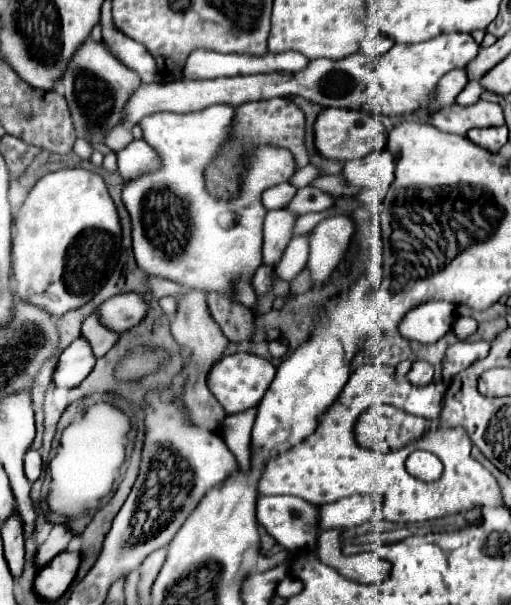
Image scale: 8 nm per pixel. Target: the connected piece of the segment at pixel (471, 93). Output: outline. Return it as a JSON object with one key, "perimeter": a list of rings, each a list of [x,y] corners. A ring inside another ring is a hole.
{"perimeter":[[[471,80],[471,84],[467,84],[467,88],[455,98],[455,102],[457,104],[461,104],[461,106],[469,106],[469,104],[475,104],[477,100],[479,100],[479,94],[483,92],[483,88],[481,88],[481,84],[477,82],[477,80]]]}

